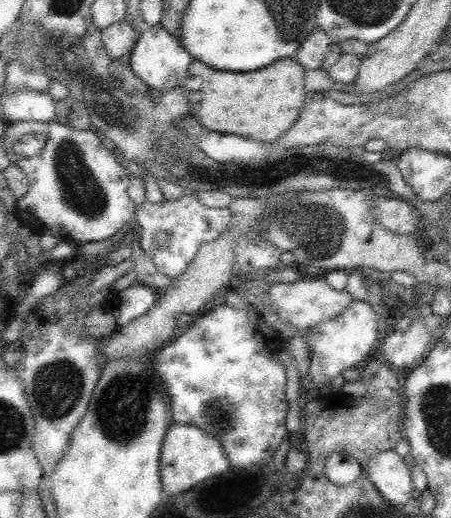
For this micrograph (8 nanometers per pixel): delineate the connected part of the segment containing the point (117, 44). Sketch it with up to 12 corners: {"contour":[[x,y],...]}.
{"contour":[[129,20],[102,29],[101,39],[112,61],[131,53],[143,31]]}

